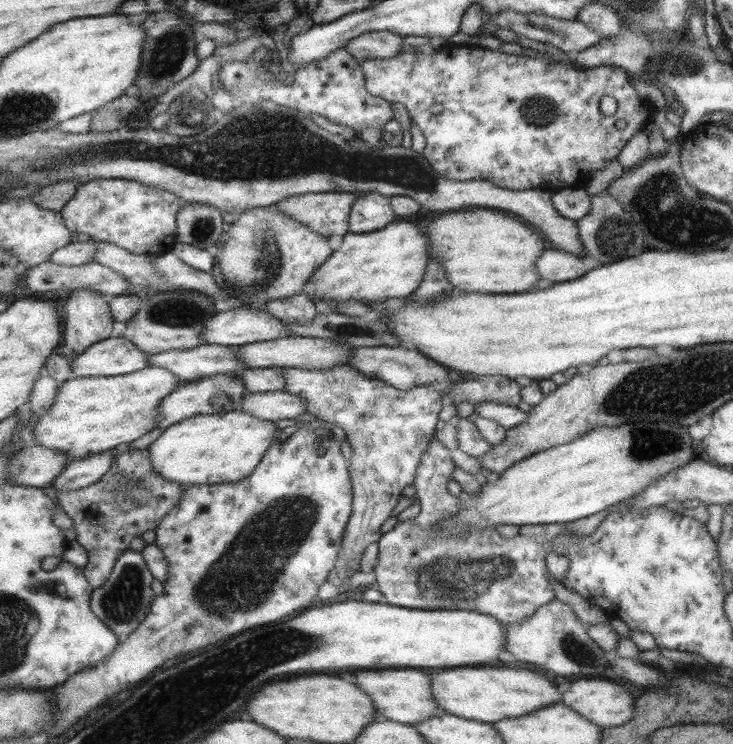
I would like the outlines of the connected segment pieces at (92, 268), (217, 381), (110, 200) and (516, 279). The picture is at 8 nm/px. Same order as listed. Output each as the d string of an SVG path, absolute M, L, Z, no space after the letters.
M54 261L34 266L25 279L29 288L38 292L50 290L90 289L99 293L128 294L132 282L113 268L94 261L82 266L61 265Z
M220 374L214 375L213 377L206 377L199 381L182 383L176 389L176 392L164 398L159 409L159 418L161 420L157 422L157 426L160 429L166 430L174 426L174 424L178 424L197 415L238 411L241 409L241 404L248 393L249 390L248 386L246 386L246 380L244 380L241 374L237 376Z
M126 178L98 179L82 183L78 194L64 208L66 224L83 238L112 242L136 254L168 254L180 241L180 210L187 203L178 194Z
M478 208L476 210L446 211L438 213L426 227L430 236L430 254L446 266L446 278L460 291L484 294L523 293L540 279L536 270L536 259L548 248L547 241L528 224L510 218L507 212Z

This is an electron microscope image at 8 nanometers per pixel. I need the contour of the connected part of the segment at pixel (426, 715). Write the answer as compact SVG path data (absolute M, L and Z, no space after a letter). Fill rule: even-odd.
M374 669L368 672L358 672L358 684L374 698L380 719L390 719L404 724L416 725L422 721L442 714L442 706L434 696L433 678L424 670Z

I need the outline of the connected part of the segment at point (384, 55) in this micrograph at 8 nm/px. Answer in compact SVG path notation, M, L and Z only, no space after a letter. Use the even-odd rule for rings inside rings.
M388 30L366 32L346 44L351 54L361 63L368 60L392 59L402 53L404 35Z

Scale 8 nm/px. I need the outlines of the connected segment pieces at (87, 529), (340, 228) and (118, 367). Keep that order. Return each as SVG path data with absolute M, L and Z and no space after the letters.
M132 450L122 453L116 458L112 470L110 470L100 482L82 488L80 490L60 490L58 498L65 509L65 512L74 520L74 527L78 538L88 554L90 561L84 568L90 582L96 588L102 588L113 576L118 561L120 550L127 551L132 548L134 538L142 537L148 530L157 530L164 518L172 509L180 503L186 486L168 480L166 476L160 475L152 463L152 450Z
M346 191L302 194L274 206L300 219L312 229L339 241L351 231L352 210L363 194Z
M110 337L78 354L73 362L76 377L120 376L150 367L152 354L122 337Z

